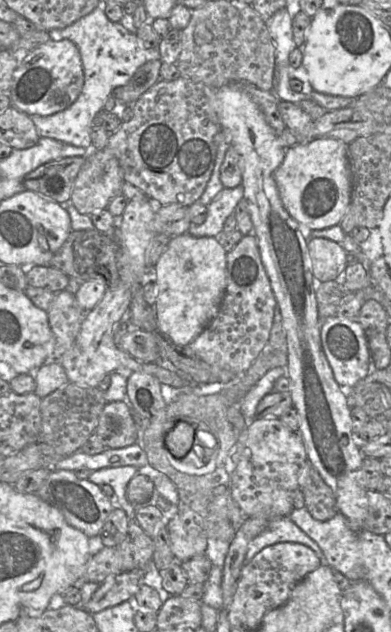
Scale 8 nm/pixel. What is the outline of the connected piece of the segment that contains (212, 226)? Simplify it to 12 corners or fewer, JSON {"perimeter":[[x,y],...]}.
{"perimeter":[[240,184],[223,188],[207,205],[207,217],[188,234],[215,237],[244,198]]}

